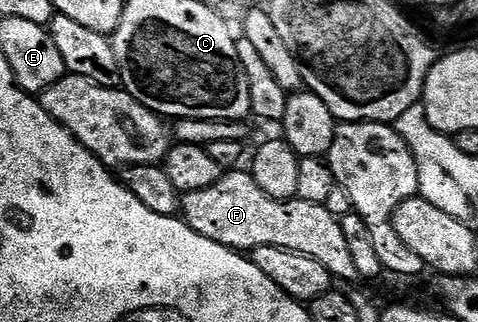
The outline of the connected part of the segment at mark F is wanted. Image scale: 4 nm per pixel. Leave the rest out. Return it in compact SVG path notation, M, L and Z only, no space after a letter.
M229 169L221 174L215 185L207 185L207 189L195 189L181 195L180 214L185 224L195 233L207 237L207 241L215 241L219 245L229 247L238 253L252 253L263 245L275 245L279 249L291 249L295 253L303 253L307 257L315 257L315 261L323 261L333 274L334 280L353 281L358 278L355 260L347 250L347 241L343 238L340 218L329 212L323 203L312 203L302 199L276 199L267 197L263 189L255 181L255 177L242 169Z

